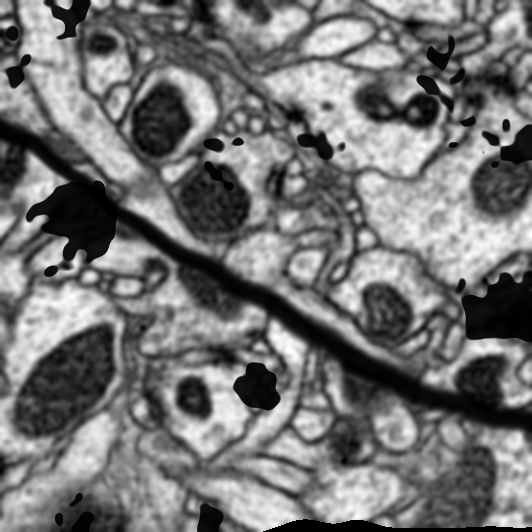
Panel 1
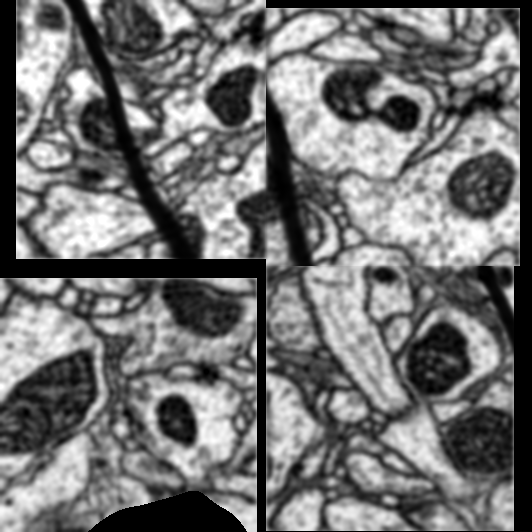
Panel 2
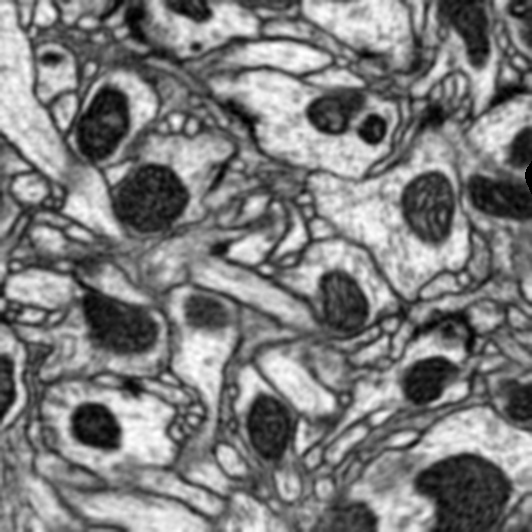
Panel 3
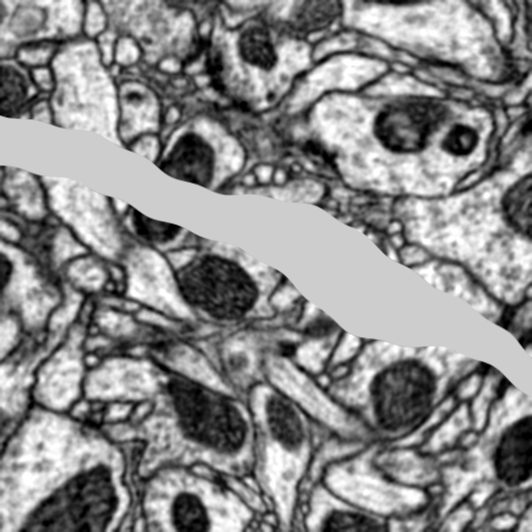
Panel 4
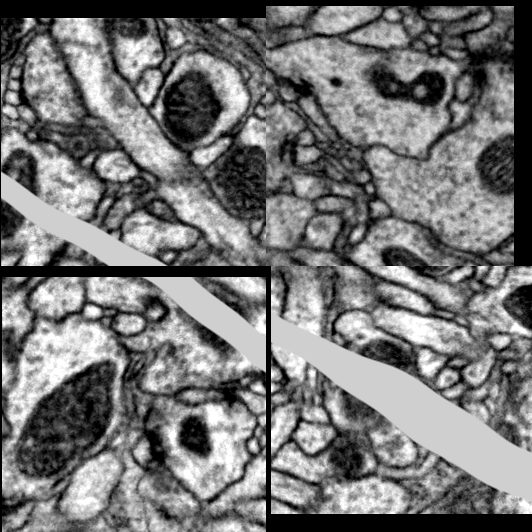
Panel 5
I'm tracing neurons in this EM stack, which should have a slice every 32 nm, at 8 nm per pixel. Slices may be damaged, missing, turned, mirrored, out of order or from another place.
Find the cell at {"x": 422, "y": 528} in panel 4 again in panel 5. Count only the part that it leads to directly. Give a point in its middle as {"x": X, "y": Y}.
{"x": 429, "y": 364}

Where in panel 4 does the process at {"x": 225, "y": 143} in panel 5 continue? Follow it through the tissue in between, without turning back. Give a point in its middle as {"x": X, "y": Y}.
{"x": 180, "y": 258}

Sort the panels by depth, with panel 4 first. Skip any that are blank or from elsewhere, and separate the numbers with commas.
4, 3, 2, 1, 5

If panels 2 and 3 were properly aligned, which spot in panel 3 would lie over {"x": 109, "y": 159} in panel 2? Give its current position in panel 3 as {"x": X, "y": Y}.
{"x": 266, "y": 467}

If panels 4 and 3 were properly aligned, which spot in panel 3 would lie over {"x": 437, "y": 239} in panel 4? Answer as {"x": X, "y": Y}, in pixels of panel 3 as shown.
{"x": 347, "y": 218}

